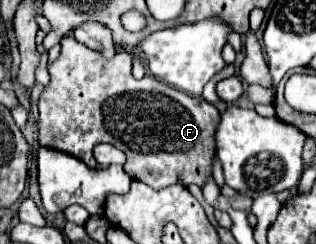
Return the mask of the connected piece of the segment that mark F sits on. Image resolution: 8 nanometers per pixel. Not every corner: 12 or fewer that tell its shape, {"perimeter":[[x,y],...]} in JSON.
{"perimeter":[[73,36],[39,144],[92,169],[109,142],[153,188],[211,176],[219,110]]}

